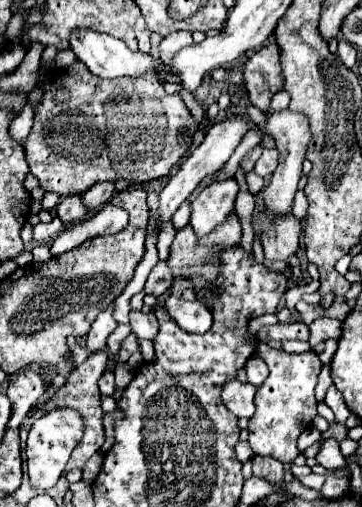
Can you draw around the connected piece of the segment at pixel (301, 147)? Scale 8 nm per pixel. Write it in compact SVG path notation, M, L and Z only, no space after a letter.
M281 110L281 112L273 112L263 128L265 134L271 134L275 138L277 150L279 150L279 166L273 172L269 186L265 186L263 190L263 202L265 202L265 210L269 216L279 218L279 216L287 216L291 214L291 206L293 206L293 198L297 192L297 184L301 178L301 164L305 158L305 150L309 144L309 126L307 126L307 118L299 112L291 112L291 110Z

